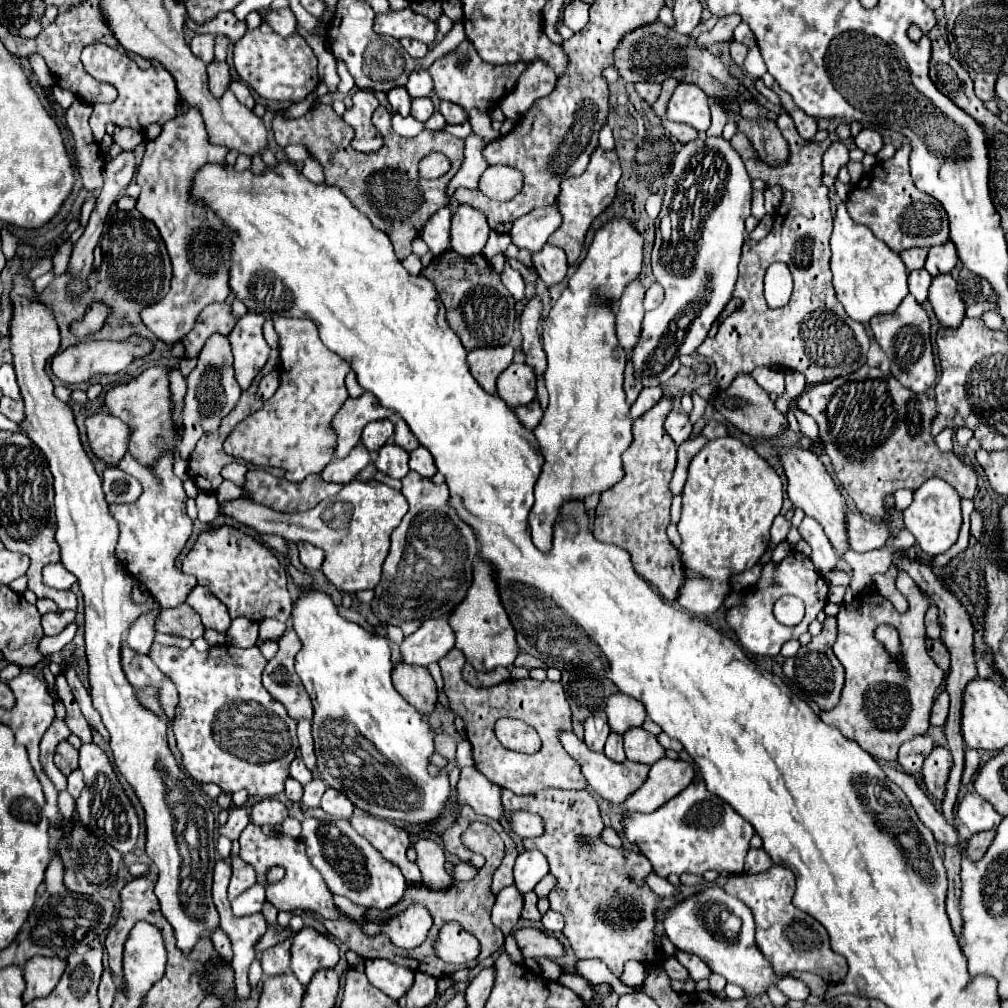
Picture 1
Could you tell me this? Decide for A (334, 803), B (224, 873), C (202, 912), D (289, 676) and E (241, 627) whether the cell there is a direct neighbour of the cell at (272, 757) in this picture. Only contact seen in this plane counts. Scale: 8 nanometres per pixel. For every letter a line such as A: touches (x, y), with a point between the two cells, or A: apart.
A: apart
B: apart
C: touches (189, 775)
D: touches (273, 697)
E: touches (240, 647)

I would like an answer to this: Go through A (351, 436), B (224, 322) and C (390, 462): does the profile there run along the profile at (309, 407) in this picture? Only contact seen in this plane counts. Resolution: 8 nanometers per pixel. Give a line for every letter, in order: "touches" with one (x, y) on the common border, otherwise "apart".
A: touches (333, 430)
B: apart
C: apart

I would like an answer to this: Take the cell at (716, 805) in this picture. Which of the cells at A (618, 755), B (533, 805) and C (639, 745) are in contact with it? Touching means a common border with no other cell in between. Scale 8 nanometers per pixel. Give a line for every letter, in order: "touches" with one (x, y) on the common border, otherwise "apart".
A: apart
B: touches (647, 858)
C: apart

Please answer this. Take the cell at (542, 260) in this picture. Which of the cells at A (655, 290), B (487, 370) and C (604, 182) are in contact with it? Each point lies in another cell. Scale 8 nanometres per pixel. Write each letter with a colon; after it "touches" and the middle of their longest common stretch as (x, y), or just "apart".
A: apart
B: apart
C: touches (561, 249)

